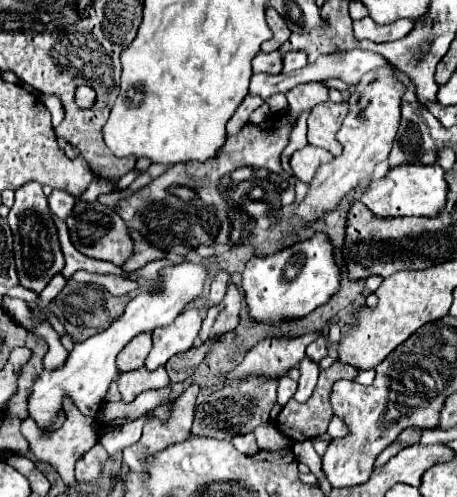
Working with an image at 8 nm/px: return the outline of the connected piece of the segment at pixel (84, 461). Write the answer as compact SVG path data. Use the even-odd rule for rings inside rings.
M95 445L89 453L85 453L77 461L77 469L75 469L77 481L97 481L101 477L101 465L107 457L109 457L107 451L101 445Z

